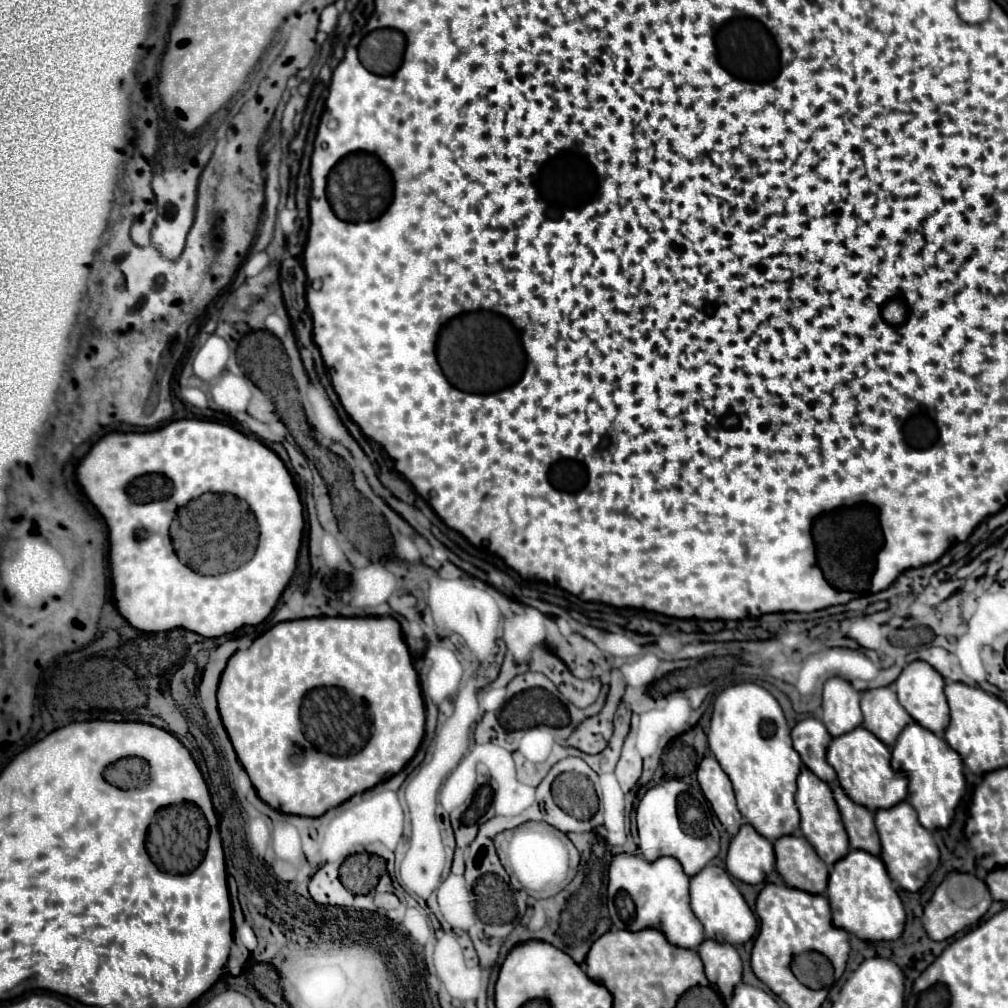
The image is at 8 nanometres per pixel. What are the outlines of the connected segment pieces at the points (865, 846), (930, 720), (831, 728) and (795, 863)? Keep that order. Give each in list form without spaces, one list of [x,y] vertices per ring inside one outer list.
[[[833,786],[835,802],[841,810],[845,830],[849,834],[849,842],[853,850],[865,850],[869,854],[879,856],[881,844],[877,838],[877,830],[873,826],[873,812],[867,810],[865,806],[855,804],[843,790],[841,786]]]
[[[921,660],[907,664],[901,676],[895,680],[895,690],[897,690],[897,698],[901,706],[915,718],[917,724],[925,726],[927,730],[933,730],[933,734],[937,736],[943,736],[949,724],[949,706],[943,694],[943,686],[945,686],[943,676],[937,670],[933,670],[927,662],[921,662]]]
[[[829,678],[823,688],[823,724],[827,732],[835,738],[841,736],[863,722],[860,708],[861,692],[853,690],[847,680]]]
[[[783,836],[773,846],[777,872],[787,886],[809,894],[823,894],[827,890],[829,870],[803,836]]]

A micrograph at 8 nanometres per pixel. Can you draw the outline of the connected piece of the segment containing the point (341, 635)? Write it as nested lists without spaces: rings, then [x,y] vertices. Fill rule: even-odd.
[[[319,616],[279,622],[259,636],[251,648],[237,650],[233,658],[229,658],[229,666],[221,676],[217,700],[239,762],[247,770],[261,800],[275,810],[297,816],[317,818],[351,796],[365,792],[401,772],[403,766],[415,756],[425,734],[425,704],[419,676],[413,668],[401,626],[391,616]],[[321,686],[345,686],[349,694],[357,694],[357,698],[365,698],[369,702],[369,710],[373,710],[373,732],[370,732],[369,746],[356,754],[344,756],[323,754],[313,748],[301,730],[299,710],[303,696]]]

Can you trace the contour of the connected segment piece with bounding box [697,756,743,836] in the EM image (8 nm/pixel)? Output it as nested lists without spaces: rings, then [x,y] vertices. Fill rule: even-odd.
[[[713,756],[703,758],[701,766],[697,768],[697,780],[699,780],[699,786],[705,794],[705,798],[709,800],[713,812],[725,826],[727,834],[735,836],[743,824],[743,816],[737,810],[729,776],[721,770],[719,762]]]

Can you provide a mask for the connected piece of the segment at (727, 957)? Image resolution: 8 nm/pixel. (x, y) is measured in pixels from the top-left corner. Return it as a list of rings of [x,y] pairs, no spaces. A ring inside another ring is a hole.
[[[705,940],[697,948],[697,952],[705,964],[705,976],[709,978],[711,984],[719,988],[721,996],[729,1002],[735,986],[741,984],[743,976],[743,964],[737,950],[729,944]]]

